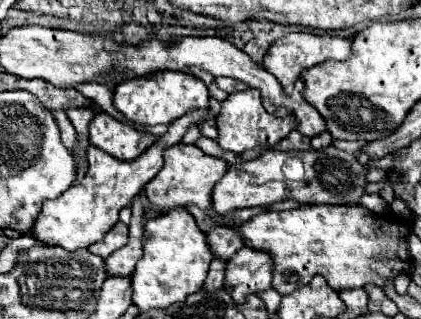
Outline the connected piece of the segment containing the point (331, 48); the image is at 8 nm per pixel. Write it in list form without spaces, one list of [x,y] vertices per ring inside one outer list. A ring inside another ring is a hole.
[[[296,32],[296,34],[288,34],[280,40],[276,40],[266,56],[264,56],[264,68],[274,74],[278,78],[278,82],[284,86],[286,92],[290,92],[292,84],[300,78],[300,74],[320,62],[326,62],[326,60],[346,60],[348,56],[352,54],[352,42],[350,38],[344,38],[344,36],[318,36],[318,34],[302,34],[302,32]]]

